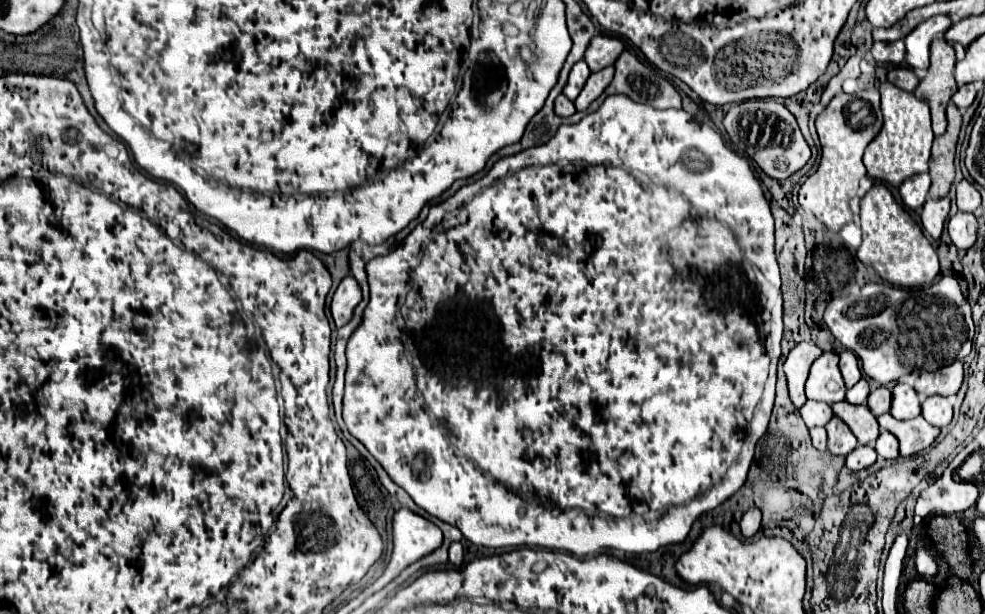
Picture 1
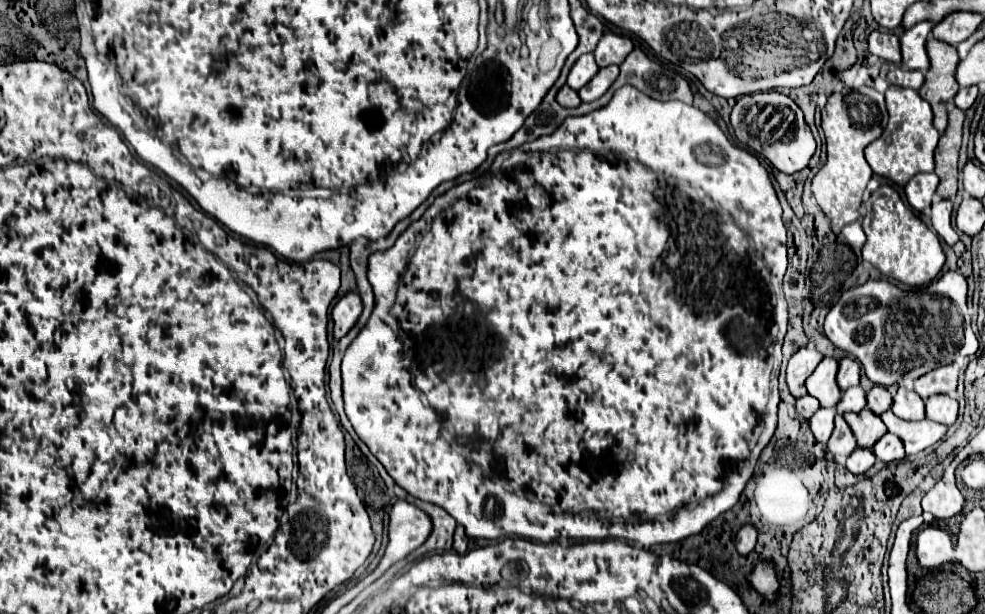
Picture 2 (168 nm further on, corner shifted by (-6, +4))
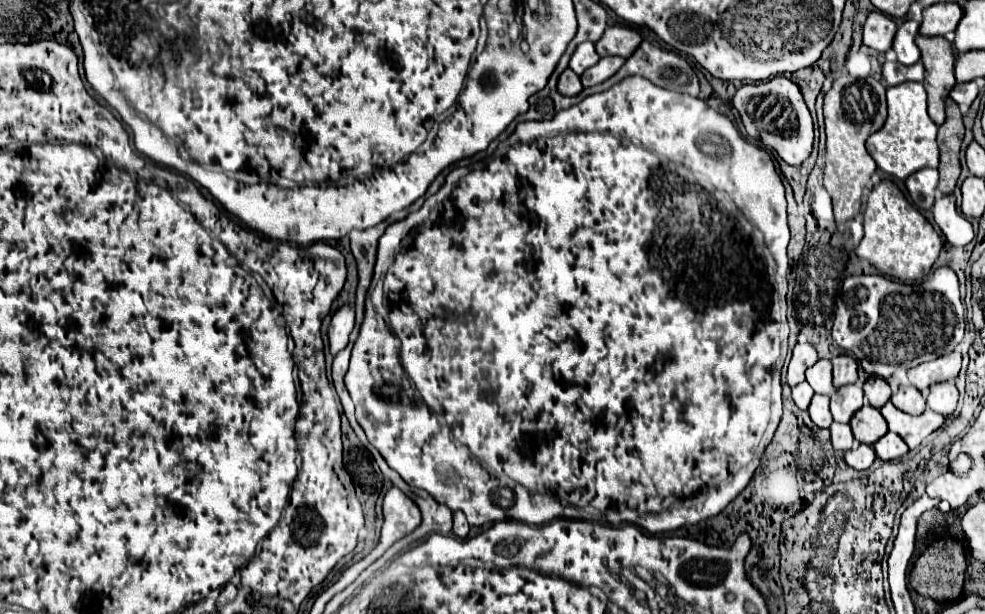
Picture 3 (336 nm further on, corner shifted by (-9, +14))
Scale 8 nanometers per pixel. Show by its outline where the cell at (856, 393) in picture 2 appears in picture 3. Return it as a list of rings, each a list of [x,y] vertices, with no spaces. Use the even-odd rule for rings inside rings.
[[[860,383],[838,387],[830,401],[830,411],[834,421],[848,423],[850,417],[862,407],[862,403],[864,403],[864,391]]]

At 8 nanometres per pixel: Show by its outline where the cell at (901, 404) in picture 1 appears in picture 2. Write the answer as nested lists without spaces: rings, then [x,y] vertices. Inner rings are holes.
[[[899,387],[893,397],[893,413],[905,421],[921,421],[925,419],[925,405],[923,399],[915,391],[907,391]]]

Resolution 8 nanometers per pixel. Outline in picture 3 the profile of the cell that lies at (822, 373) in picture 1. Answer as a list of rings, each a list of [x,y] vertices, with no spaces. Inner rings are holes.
[[[820,359],[814,363],[814,367],[810,367],[806,371],[806,381],[810,383],[810,387],[814,389],[814,393],[824,393],[824,395],[830,395],[836,391],[834,383],[832,383],[832,365],[828,359]]]

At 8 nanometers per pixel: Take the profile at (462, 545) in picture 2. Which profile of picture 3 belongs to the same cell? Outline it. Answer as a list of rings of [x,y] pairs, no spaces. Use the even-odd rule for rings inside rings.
[[[456,511],[456,513],[454,513],[454,529],[452,529],[452,533],[454,533],[456,537],[460,537],[460,539],[466,539],[468,531],[470,531],[470,525],[468,525],[468,521],[466,521],[466,515],[464,515],[462,511]]]

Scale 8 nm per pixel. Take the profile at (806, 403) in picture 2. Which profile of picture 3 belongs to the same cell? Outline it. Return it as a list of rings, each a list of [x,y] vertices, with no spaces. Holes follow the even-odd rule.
[[[806,381],[800,383],[800,385],[796,385],[796,387],[792,389],[794,403],[796,403],[800,409],[808,409],[808,405],[810,405],[810,401],[812,401],[812,395],[814,395],[814,391],[812,391],[812,387],[810,387]]]

